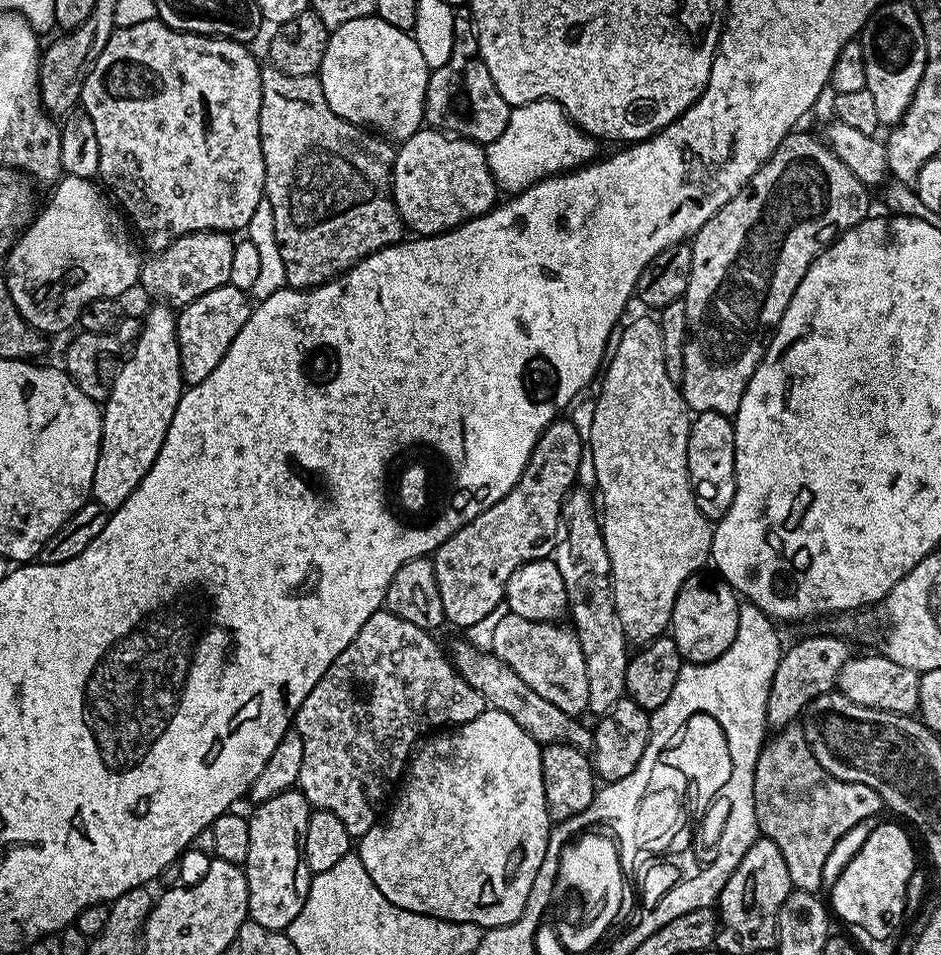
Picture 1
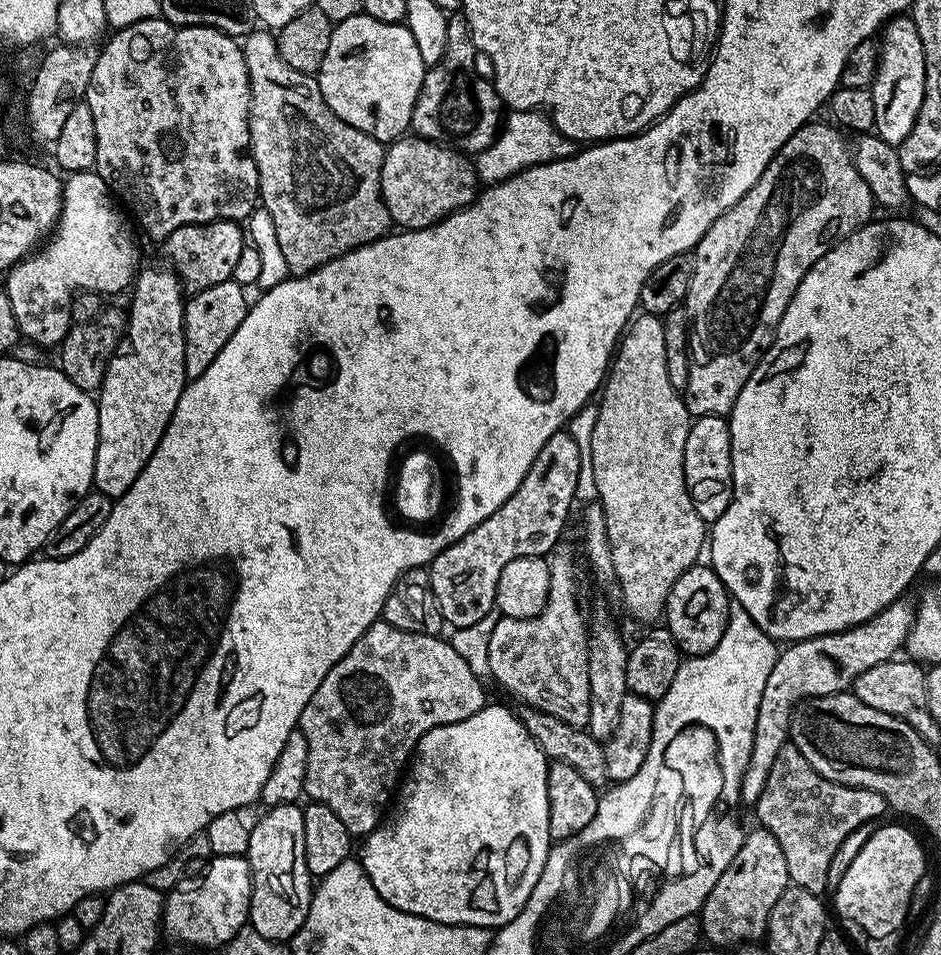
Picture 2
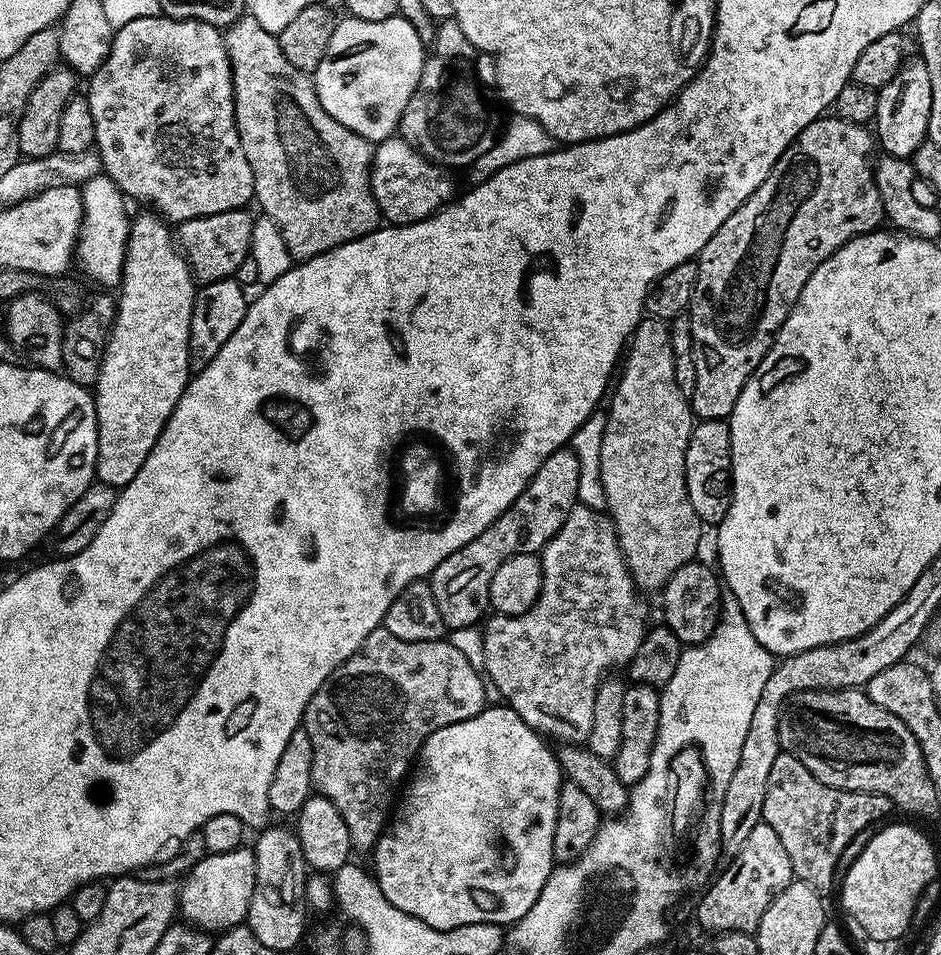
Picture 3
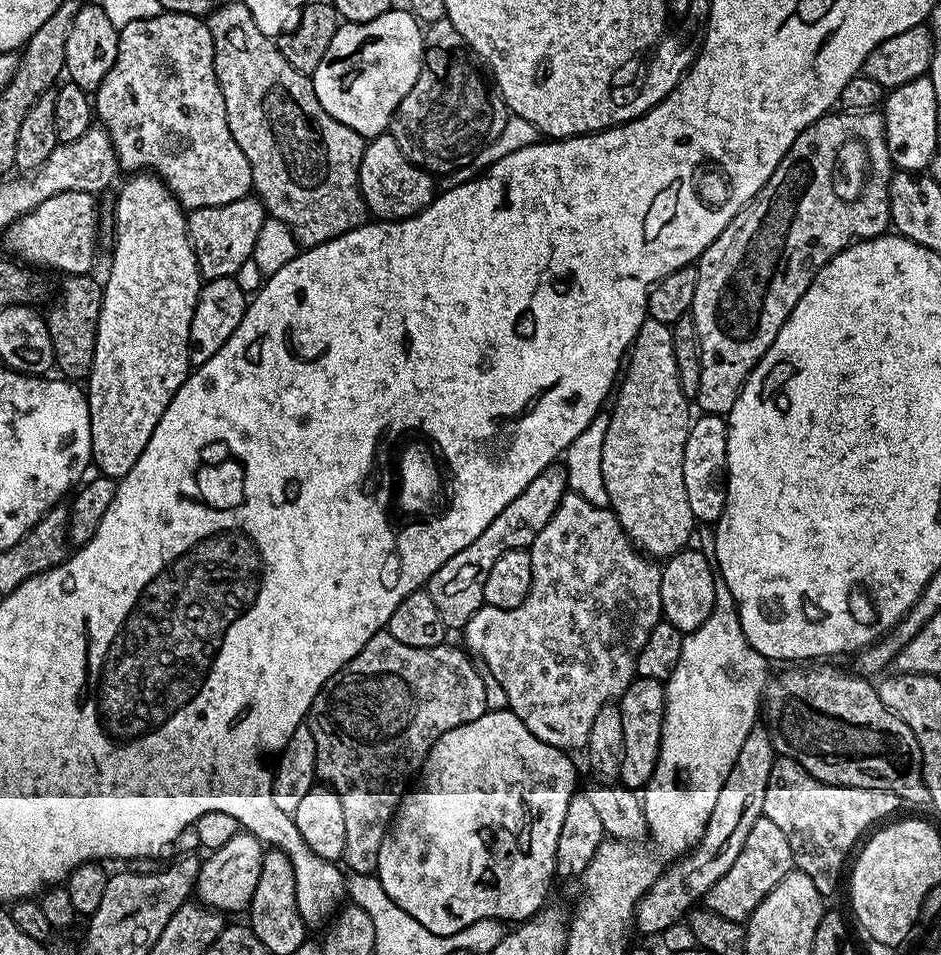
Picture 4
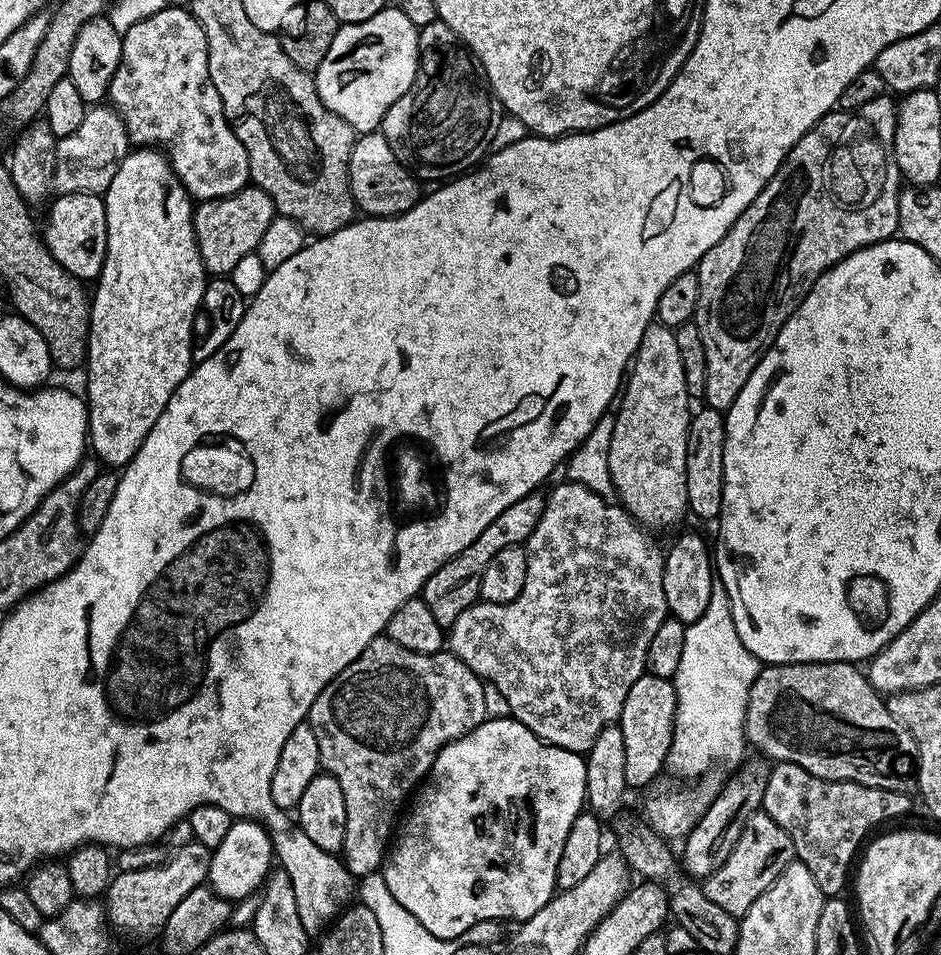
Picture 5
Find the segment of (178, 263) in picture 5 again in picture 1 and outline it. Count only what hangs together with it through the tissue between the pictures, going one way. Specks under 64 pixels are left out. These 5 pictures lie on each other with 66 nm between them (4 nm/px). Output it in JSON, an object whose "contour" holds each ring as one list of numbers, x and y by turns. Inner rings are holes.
{"contour":[[152,306,144,320,136,353,110,380,108,399,102,404,102,434,98,466,94,466,91,499,109,510,122,506,146,478,162,450,170,418,186,385,180,374,180,347,176,341,177,313,168,306]]}

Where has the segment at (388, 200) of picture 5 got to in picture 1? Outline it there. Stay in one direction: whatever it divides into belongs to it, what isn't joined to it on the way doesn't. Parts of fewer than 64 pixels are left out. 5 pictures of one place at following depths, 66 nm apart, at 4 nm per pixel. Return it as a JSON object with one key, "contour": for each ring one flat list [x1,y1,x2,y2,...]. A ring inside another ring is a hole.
{"contour":[[424,126,396,148,396,161,392,164,392,201,404,219,405,229,412,231,413,228,416,236,436,236,439,232,448,232,467,220,486,214,496,207,496,195,498,189,488,166,488,153,473,140]]}

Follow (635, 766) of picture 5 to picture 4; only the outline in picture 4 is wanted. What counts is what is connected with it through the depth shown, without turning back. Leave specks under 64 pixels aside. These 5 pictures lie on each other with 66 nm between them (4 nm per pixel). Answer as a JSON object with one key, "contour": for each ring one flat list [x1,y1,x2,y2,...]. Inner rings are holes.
{"contour":[[636,678,618,701,622,714,622,742,624,743,622,770,618,780,627,788,643,789,652,781,652,776,656,773,664,721,664,690,665,685,659,680]]}

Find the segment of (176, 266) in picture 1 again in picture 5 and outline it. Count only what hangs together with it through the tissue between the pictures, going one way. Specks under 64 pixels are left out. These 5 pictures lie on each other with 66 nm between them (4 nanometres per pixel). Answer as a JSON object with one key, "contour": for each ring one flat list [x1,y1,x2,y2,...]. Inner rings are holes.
{"contour":[[245,186,242,190,222,198,199,201,192,213,192,221,205,273,216,278,227,277,234,266,238,266,240,259,255,252,262,242,262,234,266,234,270,222,277,215,270,194,255,186]]}

